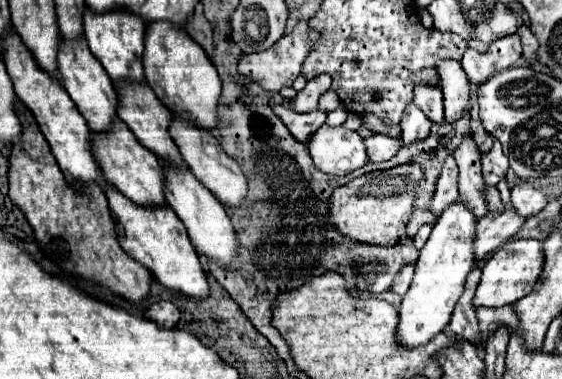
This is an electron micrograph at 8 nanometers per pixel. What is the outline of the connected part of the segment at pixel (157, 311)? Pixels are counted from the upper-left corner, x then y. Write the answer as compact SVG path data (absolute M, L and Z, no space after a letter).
M156 301L150 307L146 307L144 317L152 319L158 323L158 327L176 327L178 319L180 319L180 311L170 303L170 301Z

